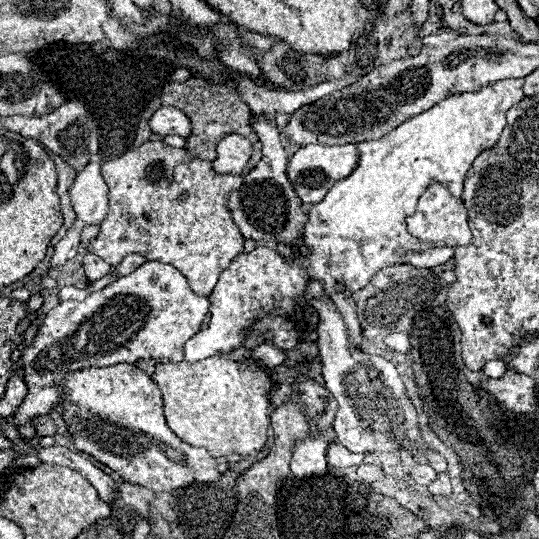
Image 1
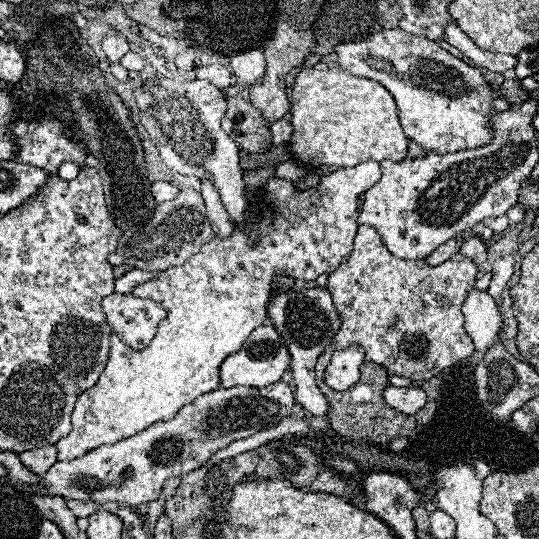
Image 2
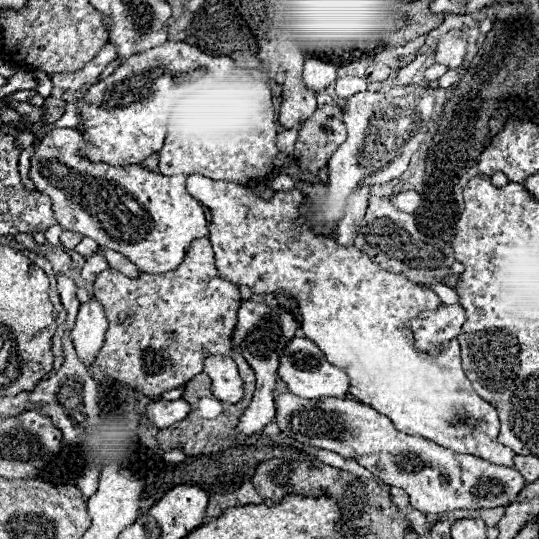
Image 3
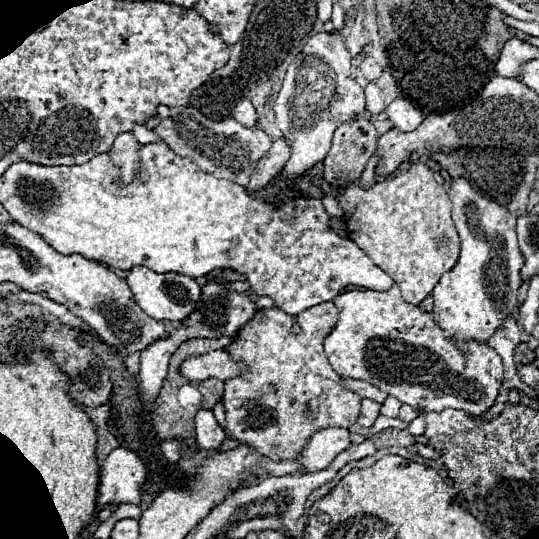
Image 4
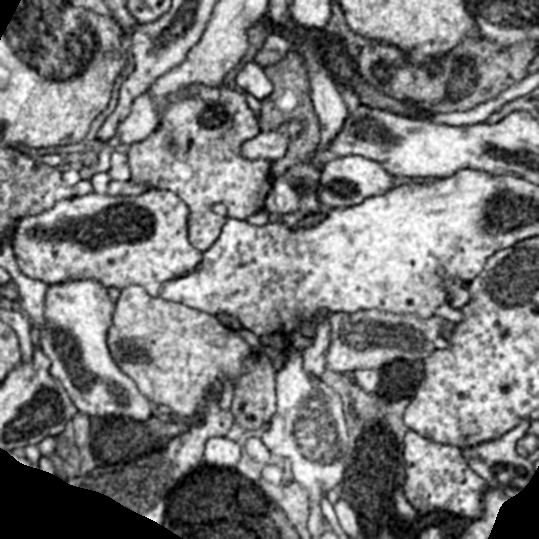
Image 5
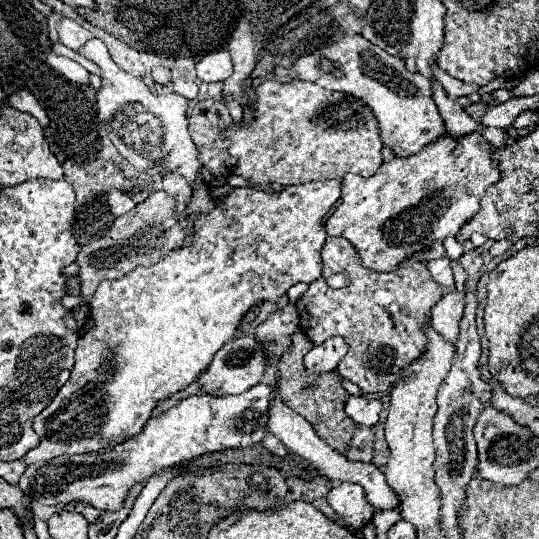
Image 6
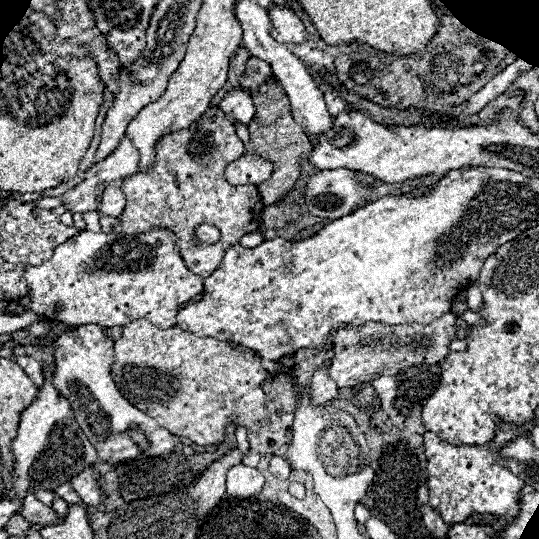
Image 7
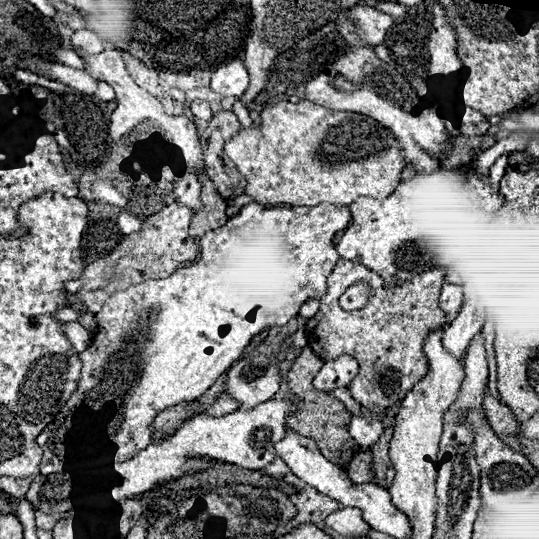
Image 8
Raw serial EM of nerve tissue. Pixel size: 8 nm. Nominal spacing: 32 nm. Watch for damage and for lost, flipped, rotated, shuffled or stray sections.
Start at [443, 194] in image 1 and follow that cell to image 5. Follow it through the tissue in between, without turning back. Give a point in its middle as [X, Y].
[458, 294]

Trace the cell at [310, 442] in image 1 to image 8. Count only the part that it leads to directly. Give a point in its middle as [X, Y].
[232, 78]

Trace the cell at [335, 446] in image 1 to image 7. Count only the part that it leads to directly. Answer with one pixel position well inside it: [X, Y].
[278, 466]

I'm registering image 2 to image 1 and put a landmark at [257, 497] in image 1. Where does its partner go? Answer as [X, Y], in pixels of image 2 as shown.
[299, 30]

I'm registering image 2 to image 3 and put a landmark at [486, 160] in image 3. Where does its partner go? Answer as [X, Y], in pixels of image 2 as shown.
[80, 151]

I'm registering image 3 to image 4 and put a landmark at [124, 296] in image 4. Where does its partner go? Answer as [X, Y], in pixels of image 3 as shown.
[329, 404]

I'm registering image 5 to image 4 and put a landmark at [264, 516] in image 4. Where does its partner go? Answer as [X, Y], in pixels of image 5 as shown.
[163, 28]

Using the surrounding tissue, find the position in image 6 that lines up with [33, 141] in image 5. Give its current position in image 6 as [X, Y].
[530, 252]

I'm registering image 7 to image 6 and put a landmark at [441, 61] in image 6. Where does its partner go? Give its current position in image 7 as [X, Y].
[32, 397]

